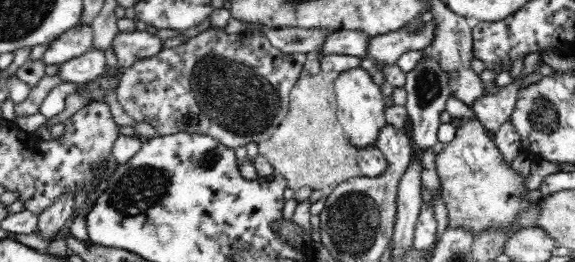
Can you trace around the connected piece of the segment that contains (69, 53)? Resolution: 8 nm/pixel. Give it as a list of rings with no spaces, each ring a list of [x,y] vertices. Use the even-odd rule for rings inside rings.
[[[80,23],[61,33],[43,54],[45,65],[59,65],[92,50],[93,29]]]

